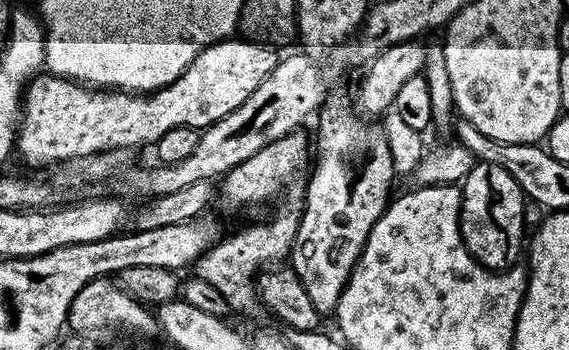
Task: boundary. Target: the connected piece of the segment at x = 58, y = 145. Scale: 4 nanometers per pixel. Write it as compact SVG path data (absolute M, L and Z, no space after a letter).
M241 37L222 39L218 43L208 45L195 59L168 85L159 91L149 93L131 93L121 89L99 89L93 85L80 83L60 75L39 73L30 80L24 98L20 104L20 122L16 128L16 151L22 154L26 163L57 163L62 165L67 160L85 157L99 151L133 149L153 145L158 142L168 129L177 127L196 127L205 129L210 127L220 117L228 117L232 109L240 109L256 89L260 89L260 81L276 69L279 52L262 43L252 43Z

